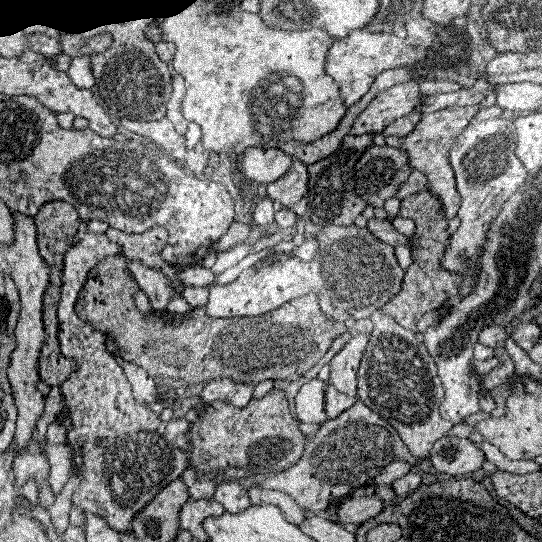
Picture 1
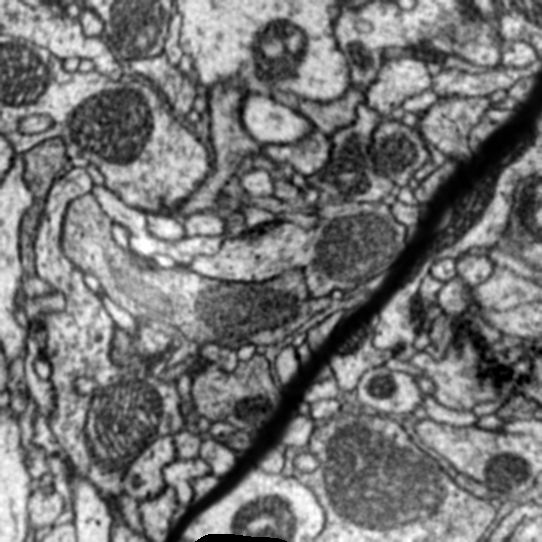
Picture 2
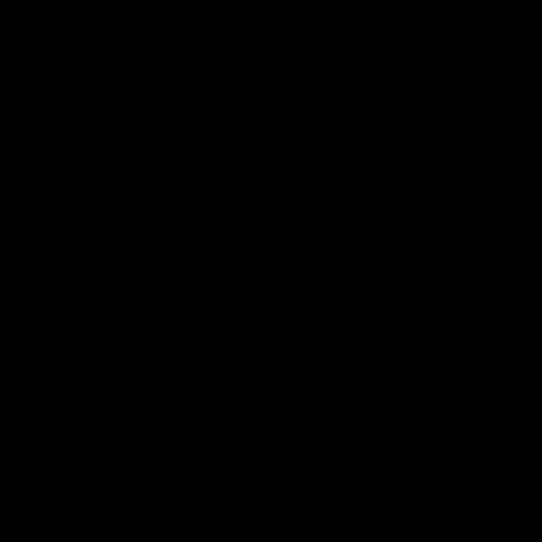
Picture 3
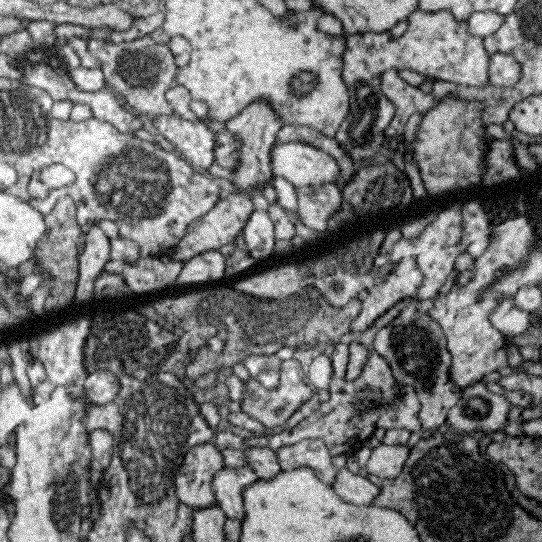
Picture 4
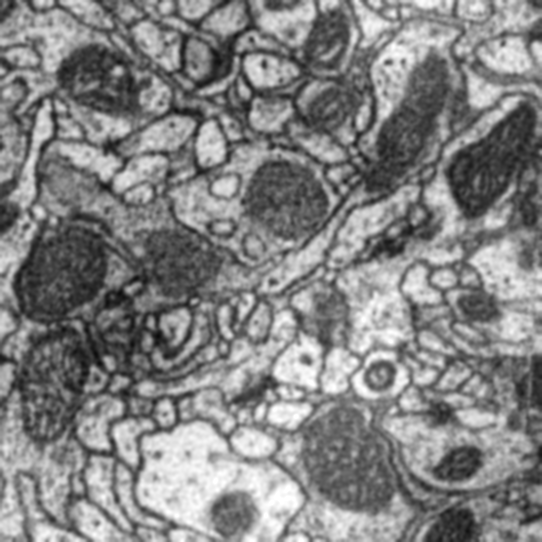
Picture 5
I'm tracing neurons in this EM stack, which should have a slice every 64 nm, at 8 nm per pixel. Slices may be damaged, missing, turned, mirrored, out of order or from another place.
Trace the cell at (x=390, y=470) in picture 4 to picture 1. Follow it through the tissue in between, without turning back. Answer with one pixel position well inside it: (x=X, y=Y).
(x=353, y=512)

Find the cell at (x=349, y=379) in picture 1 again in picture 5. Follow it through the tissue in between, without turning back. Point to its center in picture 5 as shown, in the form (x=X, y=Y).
(x=257, y=327)

